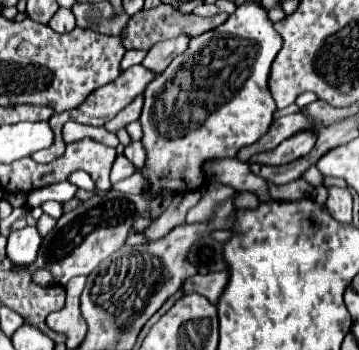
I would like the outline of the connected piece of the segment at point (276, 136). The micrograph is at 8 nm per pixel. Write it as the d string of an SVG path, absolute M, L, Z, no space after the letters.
M304 113L274 119L274 123L270 125L270 131L266 135L262 135L262 139L258 139L258 143L252 143L250 147L242 147L242 151L238 151L238 155L236 155L236 159L238 161L248 161L256 153L270 151L270 149L278 147L284 139L292 137L294 133L298 133L302 129L314 129L316 131L316 127L306 119Z

